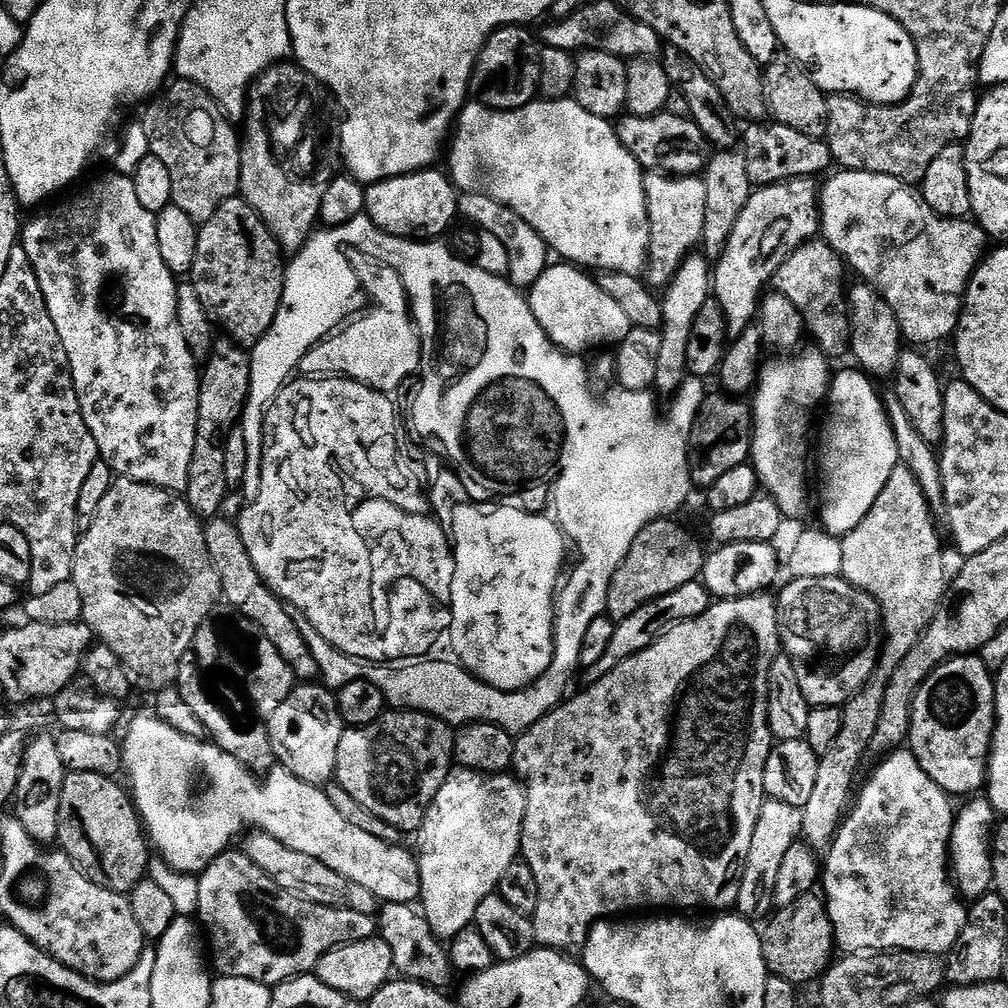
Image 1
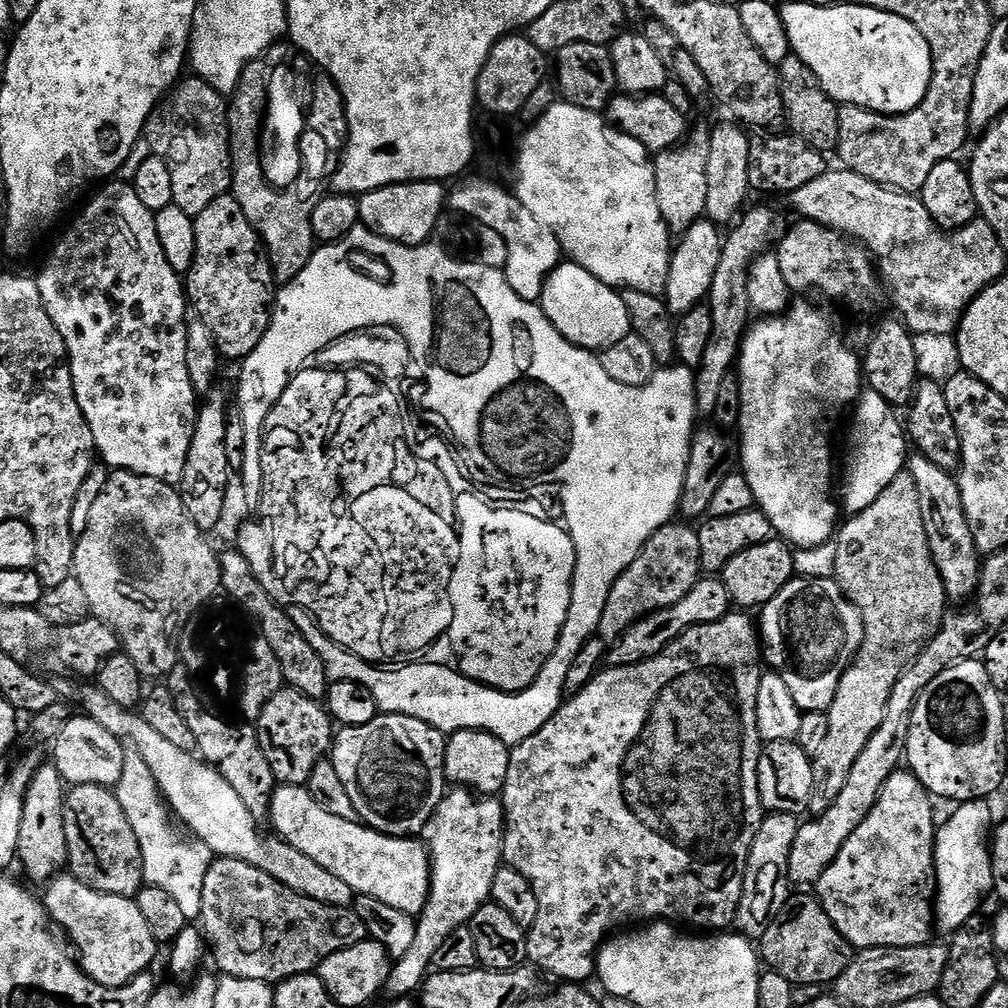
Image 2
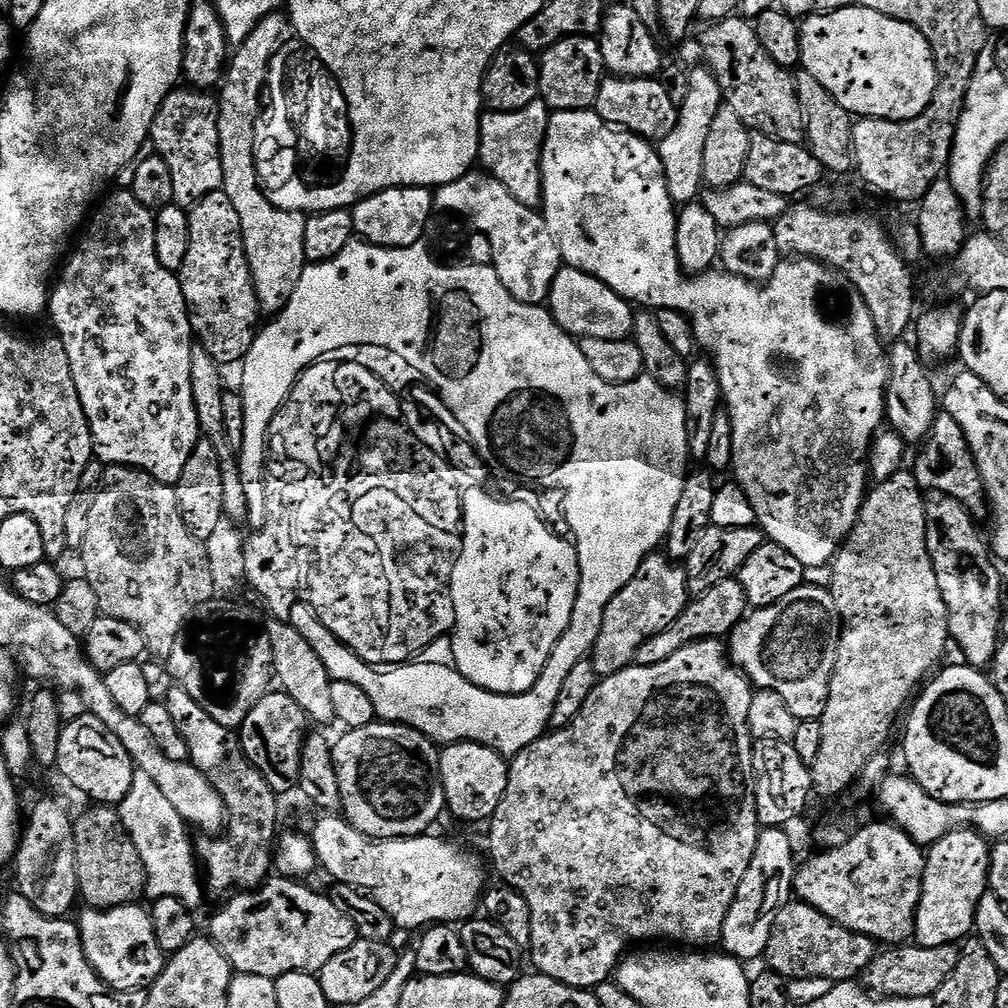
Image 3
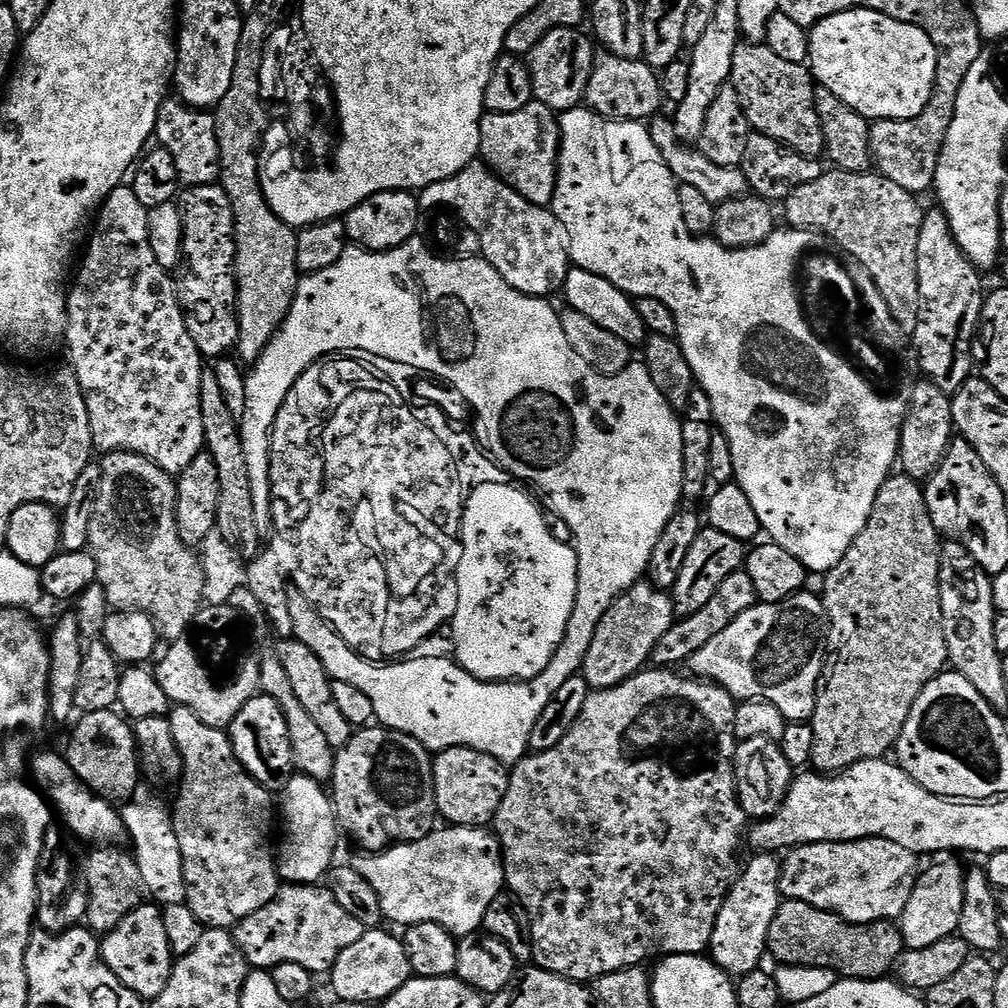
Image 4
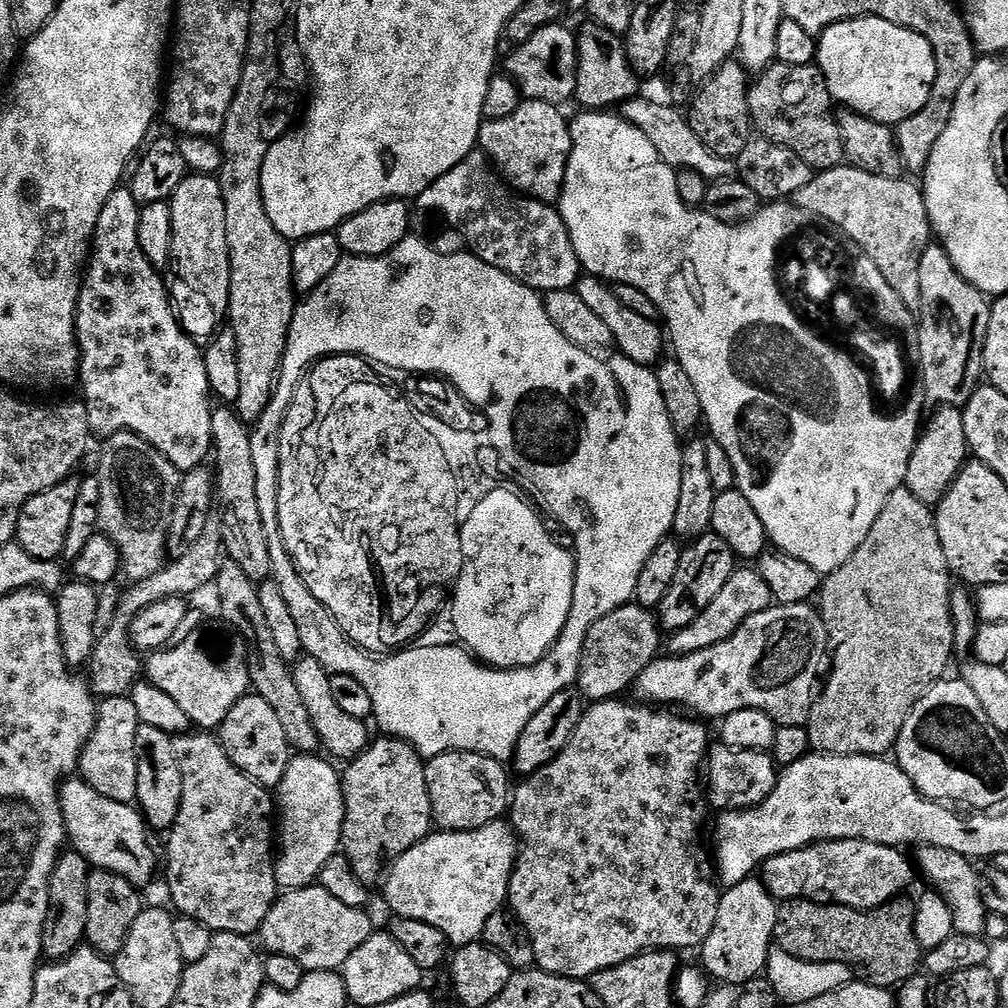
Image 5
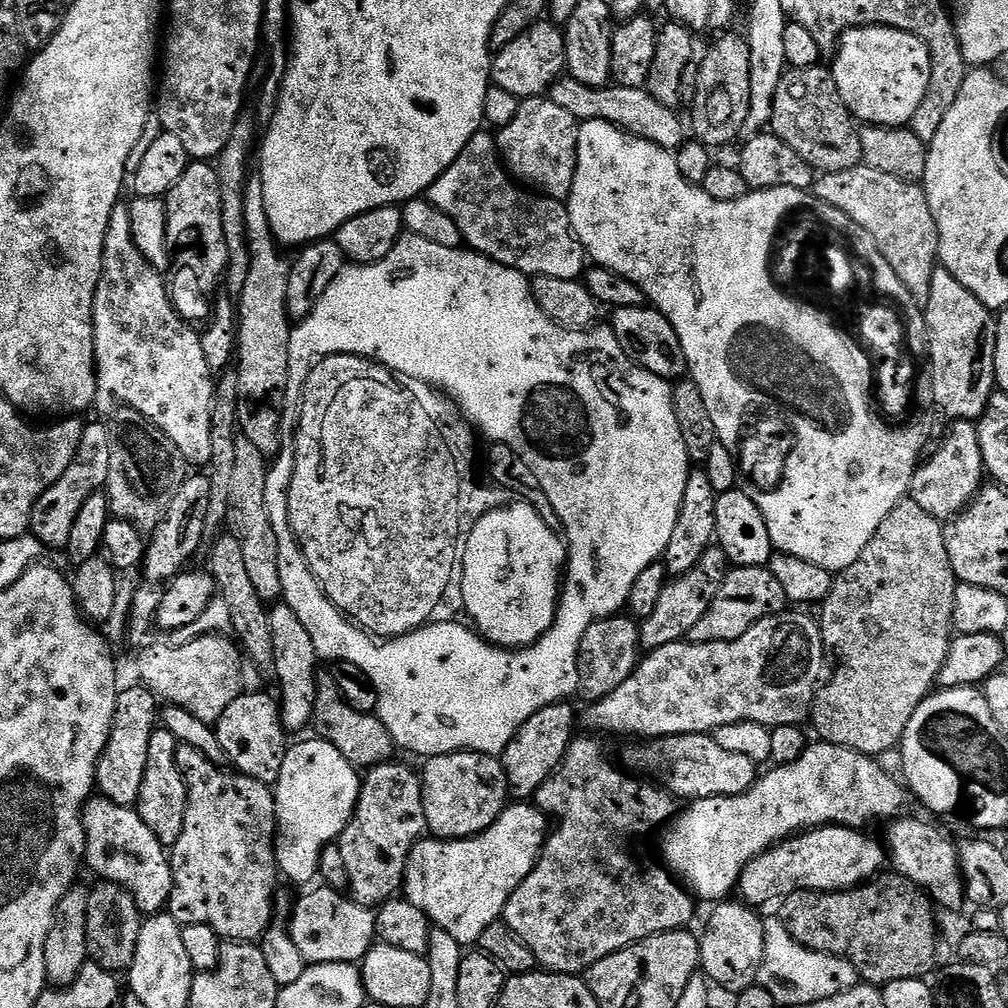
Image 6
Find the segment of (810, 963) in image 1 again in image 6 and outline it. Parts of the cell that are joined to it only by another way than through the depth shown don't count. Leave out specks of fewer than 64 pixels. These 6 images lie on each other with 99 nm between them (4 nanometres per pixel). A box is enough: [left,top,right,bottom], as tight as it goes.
[778,874,936,986]

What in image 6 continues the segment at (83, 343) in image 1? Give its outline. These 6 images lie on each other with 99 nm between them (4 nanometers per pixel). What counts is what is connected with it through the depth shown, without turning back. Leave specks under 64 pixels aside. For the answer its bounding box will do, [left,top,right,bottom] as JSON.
[92,202,216,466]

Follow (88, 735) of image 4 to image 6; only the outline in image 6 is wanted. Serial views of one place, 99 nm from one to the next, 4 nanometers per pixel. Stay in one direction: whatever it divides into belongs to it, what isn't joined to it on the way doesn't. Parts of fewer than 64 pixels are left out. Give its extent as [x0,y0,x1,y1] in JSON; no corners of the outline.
[96,686,158,808]

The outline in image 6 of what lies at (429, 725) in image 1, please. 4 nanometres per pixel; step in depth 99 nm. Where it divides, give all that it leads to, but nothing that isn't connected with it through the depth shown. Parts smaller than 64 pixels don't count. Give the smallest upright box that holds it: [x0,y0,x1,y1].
[338,762,428,910]

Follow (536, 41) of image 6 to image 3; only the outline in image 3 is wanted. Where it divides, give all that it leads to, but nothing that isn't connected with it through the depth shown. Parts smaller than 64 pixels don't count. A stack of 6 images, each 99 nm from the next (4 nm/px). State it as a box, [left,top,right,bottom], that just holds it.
[539,36,606,112]

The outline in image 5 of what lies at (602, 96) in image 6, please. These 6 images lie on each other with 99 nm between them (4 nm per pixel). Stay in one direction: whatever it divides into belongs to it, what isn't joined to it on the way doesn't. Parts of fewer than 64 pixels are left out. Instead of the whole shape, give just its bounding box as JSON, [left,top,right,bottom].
[622,94,737,182]

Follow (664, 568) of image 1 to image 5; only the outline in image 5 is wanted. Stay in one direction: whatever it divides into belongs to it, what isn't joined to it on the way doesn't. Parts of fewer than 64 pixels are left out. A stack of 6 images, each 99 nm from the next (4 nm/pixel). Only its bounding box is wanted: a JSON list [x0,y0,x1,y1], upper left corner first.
[575,602,662,701]

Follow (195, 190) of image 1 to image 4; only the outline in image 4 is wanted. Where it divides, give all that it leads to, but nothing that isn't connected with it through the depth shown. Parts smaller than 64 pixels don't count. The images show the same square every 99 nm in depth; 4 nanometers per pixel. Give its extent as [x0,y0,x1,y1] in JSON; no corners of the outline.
[154,98,220,188]

